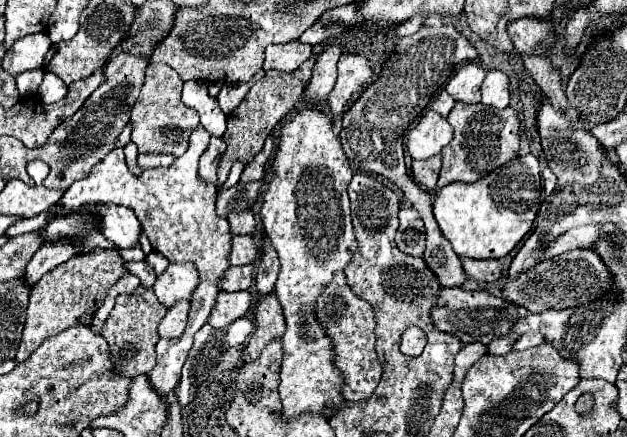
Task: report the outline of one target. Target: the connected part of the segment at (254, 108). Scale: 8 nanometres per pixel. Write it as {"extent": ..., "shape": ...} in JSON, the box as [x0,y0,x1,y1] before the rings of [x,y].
{"extent":[217,56,315,188],"shape":[[[315,56],[305,60],[295,72],[279,72],[279,70],[269,70],[259,82],[251,86],[243,102],[227,116],[227,130],[223,134],[223,140],[227,142],[227,150],[223,152],[223,158],[219,160],[217,168],[217,186],[221,188],[227,180],[227,174],[231,170],[231,164],[235,160],[243,160],[245,164],[251,162],[251,158],[263,148],[265,138],[273,132],[273,128],[279,124],[279,120],[293,110],[297,100],[301,98],[309,78],[311,78],[311,68],[315,64]]]}

